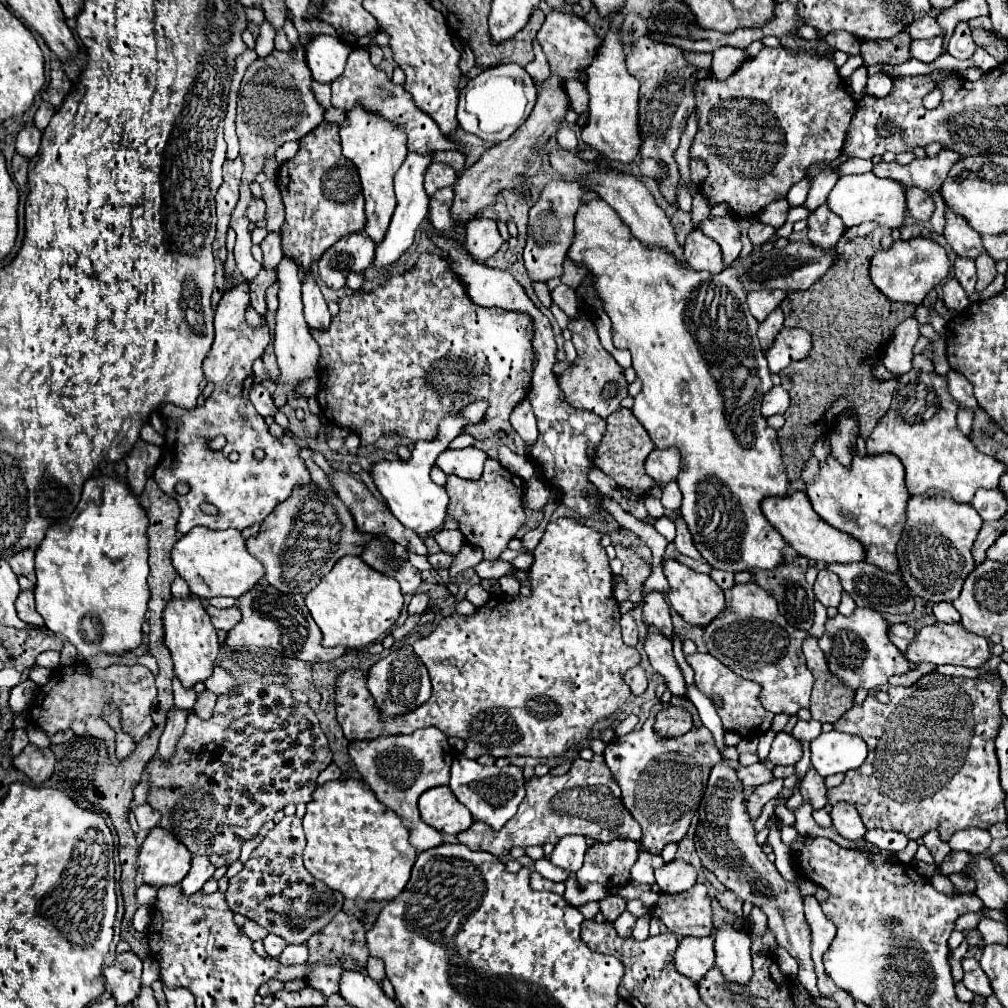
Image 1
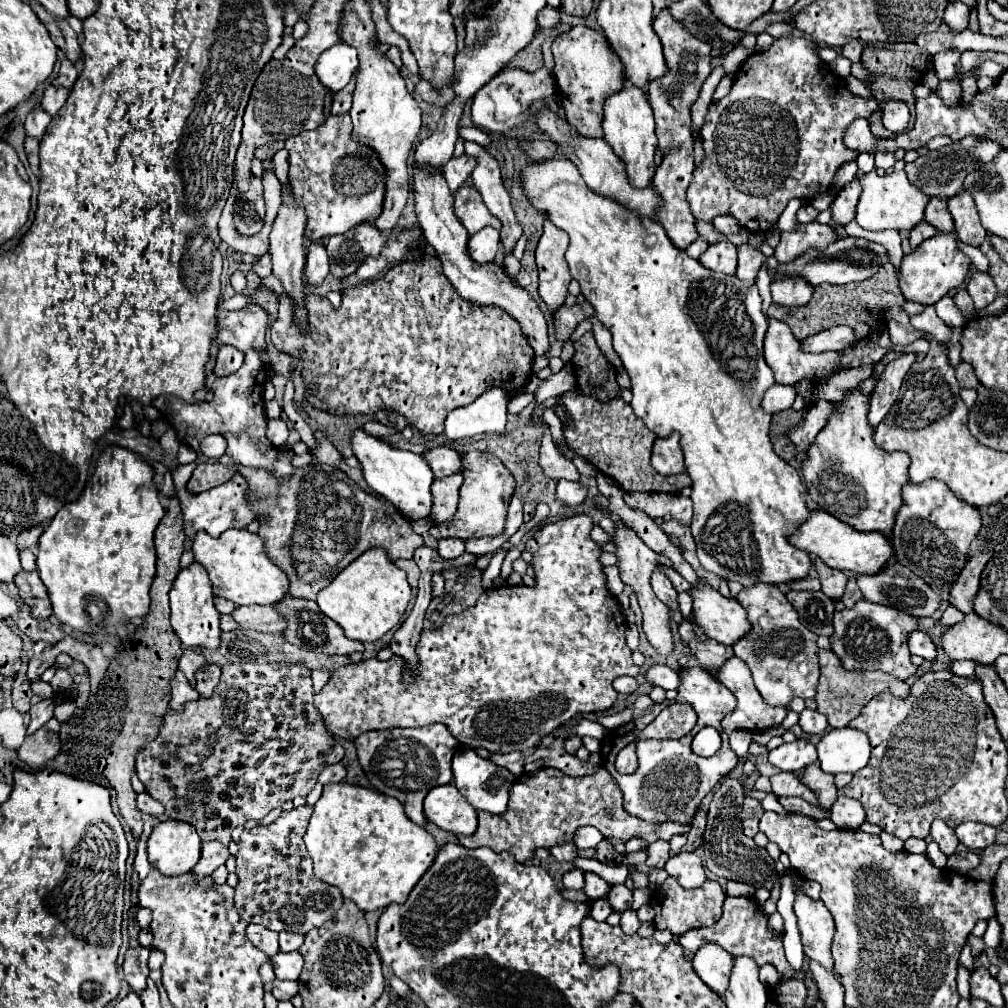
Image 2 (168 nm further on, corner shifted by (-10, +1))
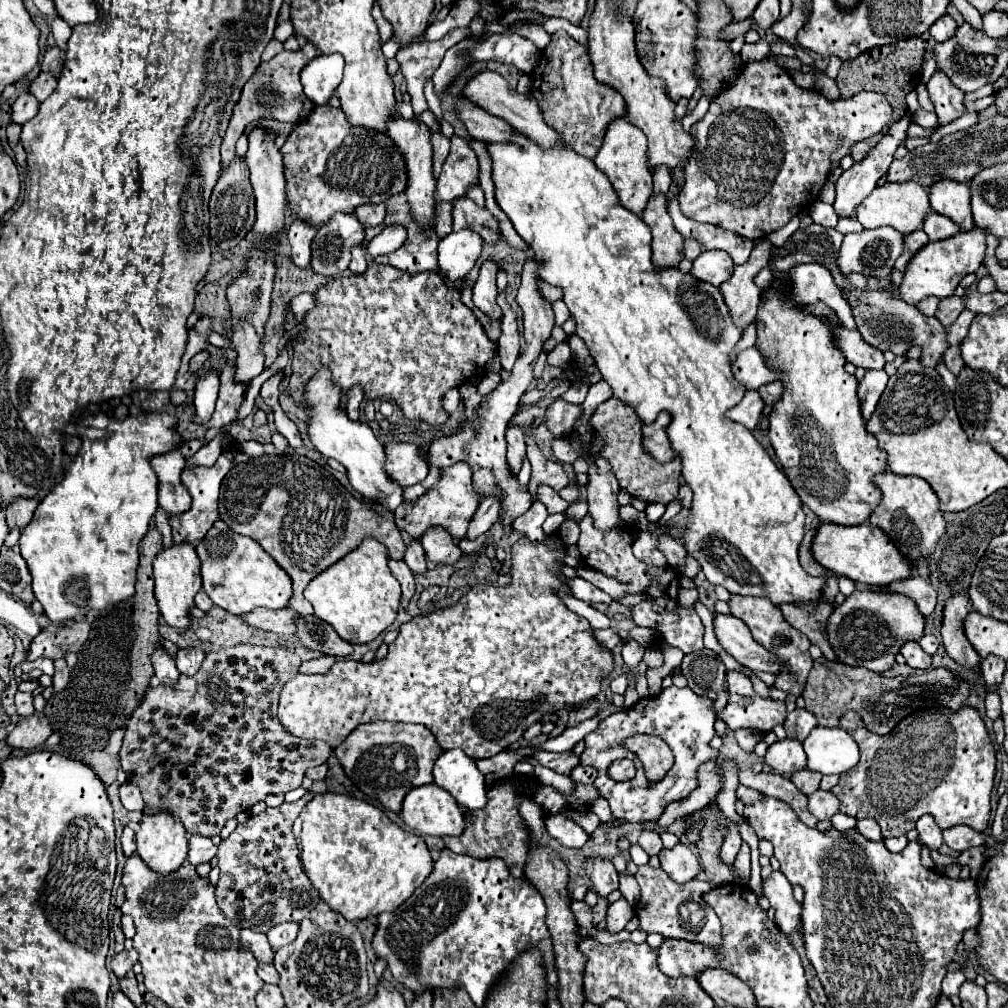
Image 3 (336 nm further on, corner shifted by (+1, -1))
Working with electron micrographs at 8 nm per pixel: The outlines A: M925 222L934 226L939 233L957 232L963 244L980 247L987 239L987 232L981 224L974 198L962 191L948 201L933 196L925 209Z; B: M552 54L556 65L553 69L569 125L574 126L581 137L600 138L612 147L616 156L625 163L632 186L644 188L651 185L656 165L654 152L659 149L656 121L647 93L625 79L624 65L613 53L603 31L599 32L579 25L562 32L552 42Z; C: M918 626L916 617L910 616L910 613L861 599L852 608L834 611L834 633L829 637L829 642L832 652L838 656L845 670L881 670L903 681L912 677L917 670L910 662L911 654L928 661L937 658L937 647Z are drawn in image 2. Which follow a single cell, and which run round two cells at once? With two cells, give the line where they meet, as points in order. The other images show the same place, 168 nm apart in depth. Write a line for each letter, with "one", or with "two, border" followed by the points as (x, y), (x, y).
A: two, border (947, 201), (947, 209), (953, 219), (955, 230)
B: two, border (626, 80), (621, 88), (602, 104), (600, 123), (602, 135)
C: two, border (918, 628), (907, 637), (906, 643), (911, 653)

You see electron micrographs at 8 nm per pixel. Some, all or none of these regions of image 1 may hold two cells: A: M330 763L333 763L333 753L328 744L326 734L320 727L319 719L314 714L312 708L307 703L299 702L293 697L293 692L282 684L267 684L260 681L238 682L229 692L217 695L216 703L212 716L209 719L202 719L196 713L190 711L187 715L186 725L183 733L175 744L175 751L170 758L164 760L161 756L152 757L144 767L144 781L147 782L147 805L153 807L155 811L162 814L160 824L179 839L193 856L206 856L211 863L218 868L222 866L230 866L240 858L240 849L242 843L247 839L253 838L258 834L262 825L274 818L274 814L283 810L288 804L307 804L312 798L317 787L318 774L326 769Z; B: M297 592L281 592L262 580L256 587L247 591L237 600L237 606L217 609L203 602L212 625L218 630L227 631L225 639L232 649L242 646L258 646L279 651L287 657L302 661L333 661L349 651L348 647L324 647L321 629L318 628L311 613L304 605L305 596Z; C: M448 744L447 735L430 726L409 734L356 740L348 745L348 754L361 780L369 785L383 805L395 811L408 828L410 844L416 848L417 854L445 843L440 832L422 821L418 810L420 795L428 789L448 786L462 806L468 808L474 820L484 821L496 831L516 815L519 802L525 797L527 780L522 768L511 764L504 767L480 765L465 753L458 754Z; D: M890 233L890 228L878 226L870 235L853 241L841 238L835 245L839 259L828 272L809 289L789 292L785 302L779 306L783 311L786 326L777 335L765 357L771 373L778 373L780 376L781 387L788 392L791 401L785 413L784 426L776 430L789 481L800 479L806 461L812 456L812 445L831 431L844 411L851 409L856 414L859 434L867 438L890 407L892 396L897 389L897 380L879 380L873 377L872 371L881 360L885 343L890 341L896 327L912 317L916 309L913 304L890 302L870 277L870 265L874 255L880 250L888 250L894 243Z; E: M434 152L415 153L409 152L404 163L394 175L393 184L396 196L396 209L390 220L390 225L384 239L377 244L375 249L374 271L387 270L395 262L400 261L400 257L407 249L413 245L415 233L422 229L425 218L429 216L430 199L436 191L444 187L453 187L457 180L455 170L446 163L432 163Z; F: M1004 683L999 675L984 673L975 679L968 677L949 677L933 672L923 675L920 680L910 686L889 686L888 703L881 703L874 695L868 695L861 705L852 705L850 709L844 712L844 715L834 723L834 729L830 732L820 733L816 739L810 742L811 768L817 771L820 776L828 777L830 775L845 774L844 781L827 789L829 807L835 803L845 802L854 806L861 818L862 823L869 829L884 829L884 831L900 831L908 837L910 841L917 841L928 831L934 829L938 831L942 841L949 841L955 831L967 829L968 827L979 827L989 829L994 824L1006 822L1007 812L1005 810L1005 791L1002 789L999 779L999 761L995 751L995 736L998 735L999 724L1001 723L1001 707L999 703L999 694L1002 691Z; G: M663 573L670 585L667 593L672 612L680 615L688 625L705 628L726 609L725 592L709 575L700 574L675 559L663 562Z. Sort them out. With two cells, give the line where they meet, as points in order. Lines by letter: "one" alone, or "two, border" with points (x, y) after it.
A: one
B: two, border (237, 606), (241, 613), (241, 620), (229, 632)
C: two, border (457, 753), (448, 766), (449, 778), (446, 783), (447, 785)
D: two, border (786, 327), (807, 330), (812, 335), (812, 345), (805, 357), (792, 361), (777, 372)
E: two, border (431, 162), (425, 170), (423, 178), (423, 189), (430, 198)
F: two, border (834, 729), (859, 736), (865, 742), (867, 750), (861, 763), (844, 773)
G: one

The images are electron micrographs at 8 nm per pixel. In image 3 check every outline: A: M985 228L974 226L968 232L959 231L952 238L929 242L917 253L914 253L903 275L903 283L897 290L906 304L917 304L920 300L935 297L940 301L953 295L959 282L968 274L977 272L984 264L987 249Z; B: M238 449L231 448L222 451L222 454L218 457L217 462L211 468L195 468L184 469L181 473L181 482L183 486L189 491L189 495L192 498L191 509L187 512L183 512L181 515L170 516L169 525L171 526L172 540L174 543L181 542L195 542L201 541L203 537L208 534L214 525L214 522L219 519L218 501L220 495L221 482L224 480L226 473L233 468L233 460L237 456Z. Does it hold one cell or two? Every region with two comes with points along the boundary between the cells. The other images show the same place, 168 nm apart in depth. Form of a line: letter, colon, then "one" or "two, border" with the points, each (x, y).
A: one
B: one

